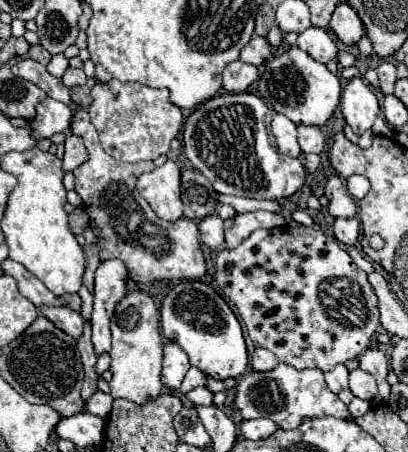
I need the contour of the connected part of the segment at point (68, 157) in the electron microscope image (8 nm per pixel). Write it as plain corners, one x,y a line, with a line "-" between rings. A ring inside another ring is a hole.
68,135
64,145
66,145
66,153
64,153
62,169
64,169
64,173
68,173
68,171
74,171
76,167
80,167
88,159
88,151
86,151
82,139
76,135

